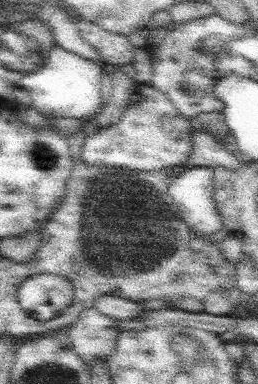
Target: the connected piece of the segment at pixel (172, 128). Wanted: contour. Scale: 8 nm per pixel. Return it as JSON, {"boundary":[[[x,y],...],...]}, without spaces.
{"boundary":[[[136,83],[127,111],[114,123],[82,144],[82,161],[88,167],[138,171],[160,171],[185,164],[192,154],[192,125],[180,114],[172,100],[146,83]]]}

